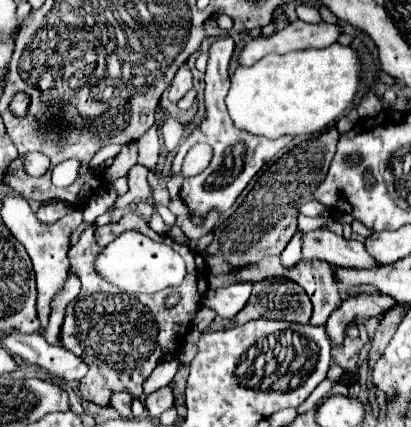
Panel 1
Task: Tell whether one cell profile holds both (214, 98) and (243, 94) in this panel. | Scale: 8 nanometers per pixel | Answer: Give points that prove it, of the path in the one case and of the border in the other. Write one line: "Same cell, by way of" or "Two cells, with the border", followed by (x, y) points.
Two cells, with the border (231, 76), (231, 87), (226, 95), (225, 102), (232, 121), (236, 124), (237, 128), (249, 131), (249, 134), (259, 135), (268, 139), (292, 135)

